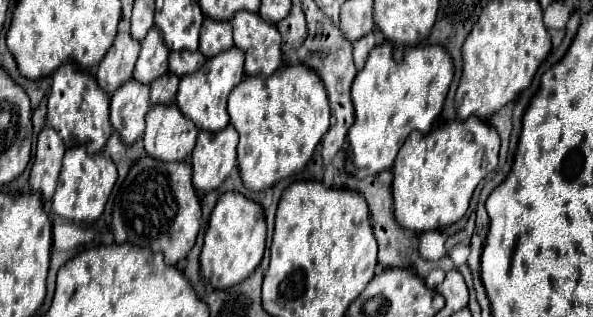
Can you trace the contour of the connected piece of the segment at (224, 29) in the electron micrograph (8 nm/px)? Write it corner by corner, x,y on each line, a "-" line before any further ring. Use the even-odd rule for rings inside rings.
205,17
205,25
201,27
199,51
209,59
209,57
215,57
217,53
223,53
229,47
233,47
231,23

